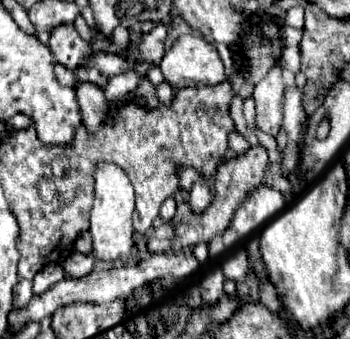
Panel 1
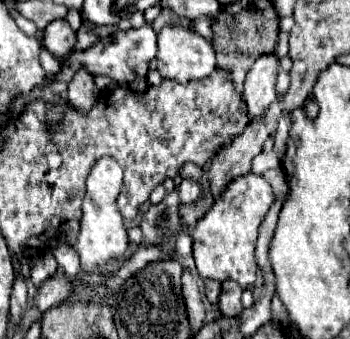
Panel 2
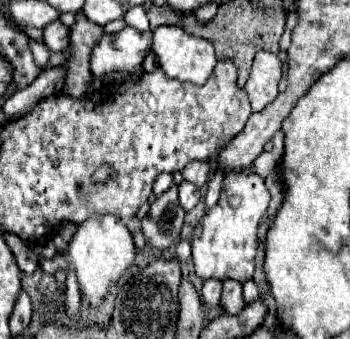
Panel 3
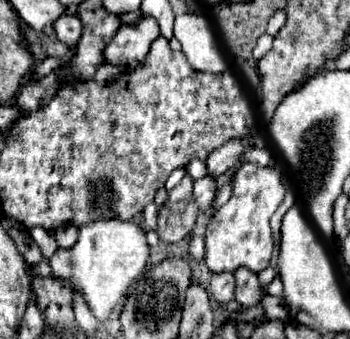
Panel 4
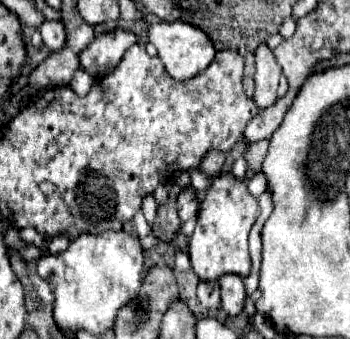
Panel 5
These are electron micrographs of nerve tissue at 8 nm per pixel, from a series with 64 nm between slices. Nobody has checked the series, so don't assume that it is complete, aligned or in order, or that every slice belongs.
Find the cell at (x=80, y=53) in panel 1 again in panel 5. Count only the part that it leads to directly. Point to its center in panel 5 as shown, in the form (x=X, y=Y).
(x=53, y=34)

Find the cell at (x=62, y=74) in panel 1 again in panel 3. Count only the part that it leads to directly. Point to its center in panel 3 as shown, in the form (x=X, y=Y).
(x=42, y=55)

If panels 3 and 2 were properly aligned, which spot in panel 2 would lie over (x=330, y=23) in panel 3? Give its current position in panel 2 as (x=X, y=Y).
(x=330, y=23)

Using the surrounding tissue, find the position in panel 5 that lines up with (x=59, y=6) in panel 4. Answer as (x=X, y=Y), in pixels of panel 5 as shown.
(x=47, y=12)

